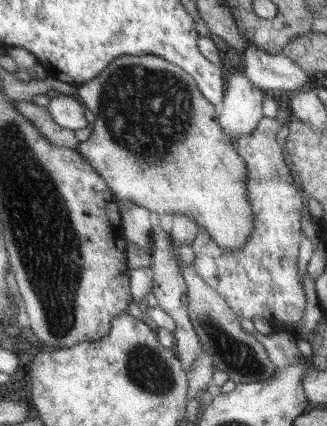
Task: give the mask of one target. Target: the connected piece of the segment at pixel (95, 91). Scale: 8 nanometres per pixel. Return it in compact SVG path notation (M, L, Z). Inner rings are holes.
M155 54L141 55L125 55L116 58L110 62L110 65L94 77L94 80L77 85L78 96L82 103L95 114L94 126L91 127L92 135L87 140L79 141L76 150L88 159L90 165L94 166L94 170L101 174L110 189L113 190L114 198L130 199L134 204L149 210L155 217L161 214L178 214L192 217L200 228L206 229L206 233L210 233L218 247L223 250L232 251L248 241L250 233L254 231L253 207L250 206L250 200L246 198L246 179L248 179L248 168L246 162L241 157L240 152L234 150L234 144L230 142L230 138L224 134L221 124L216 122L216 108L214 104L210 104L209 99L202 94L201 89L196 85L193 75L188 74L182 67L176 66L174 63L168 62L165 58Z

